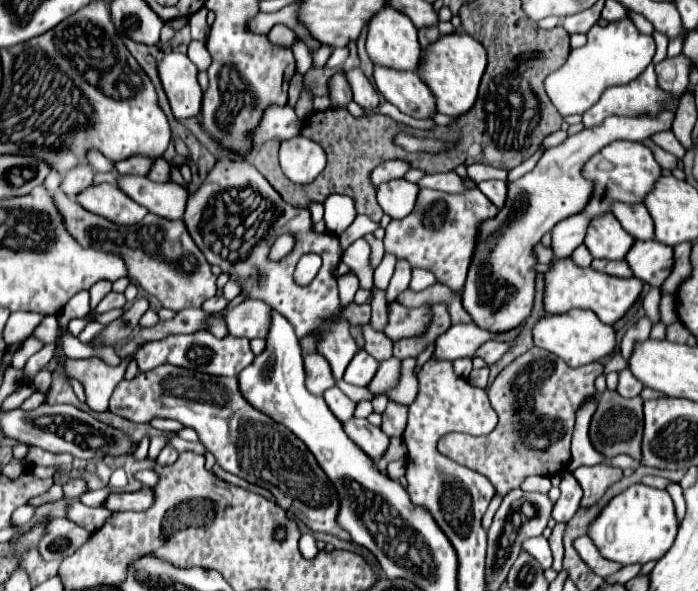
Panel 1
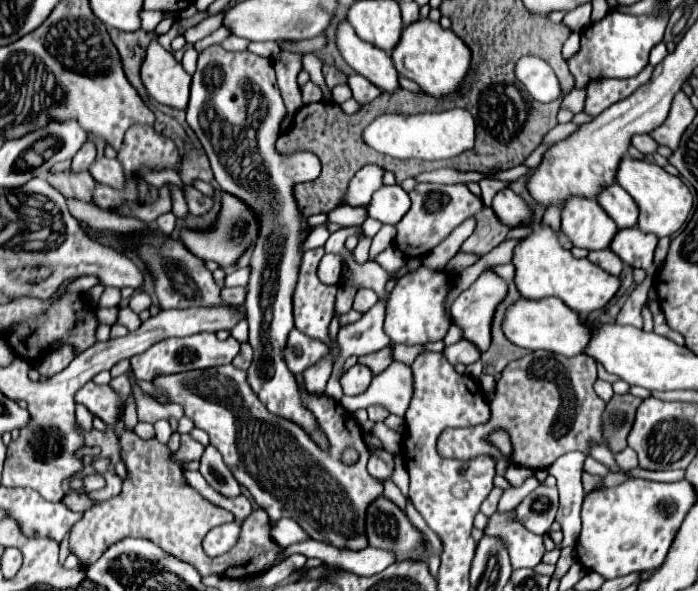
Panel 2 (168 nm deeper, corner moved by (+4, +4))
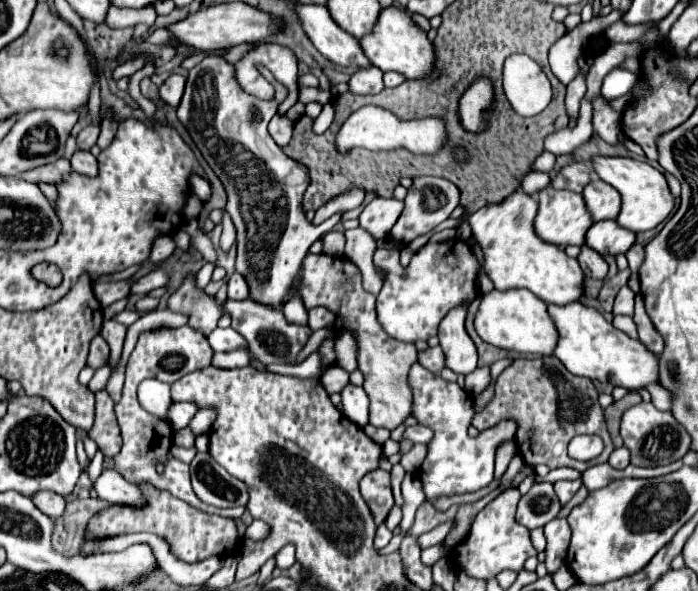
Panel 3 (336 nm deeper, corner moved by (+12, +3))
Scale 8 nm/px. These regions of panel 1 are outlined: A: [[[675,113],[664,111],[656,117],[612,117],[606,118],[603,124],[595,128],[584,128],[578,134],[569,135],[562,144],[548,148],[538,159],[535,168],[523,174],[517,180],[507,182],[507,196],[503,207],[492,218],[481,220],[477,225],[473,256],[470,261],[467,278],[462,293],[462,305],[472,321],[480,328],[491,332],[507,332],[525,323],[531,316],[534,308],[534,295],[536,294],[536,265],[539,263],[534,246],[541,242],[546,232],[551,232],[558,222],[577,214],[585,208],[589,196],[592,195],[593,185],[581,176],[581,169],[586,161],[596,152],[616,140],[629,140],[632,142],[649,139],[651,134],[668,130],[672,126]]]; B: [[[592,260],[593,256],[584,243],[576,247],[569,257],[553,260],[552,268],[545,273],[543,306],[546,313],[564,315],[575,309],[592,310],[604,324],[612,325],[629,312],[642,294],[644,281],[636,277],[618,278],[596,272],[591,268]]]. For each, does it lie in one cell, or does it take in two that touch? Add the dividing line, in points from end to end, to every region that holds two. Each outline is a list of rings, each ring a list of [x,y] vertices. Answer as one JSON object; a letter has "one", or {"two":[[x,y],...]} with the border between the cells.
{"A":"one","B":{"two":[[568,259],[571,259],[581,267],[590,267]]}}

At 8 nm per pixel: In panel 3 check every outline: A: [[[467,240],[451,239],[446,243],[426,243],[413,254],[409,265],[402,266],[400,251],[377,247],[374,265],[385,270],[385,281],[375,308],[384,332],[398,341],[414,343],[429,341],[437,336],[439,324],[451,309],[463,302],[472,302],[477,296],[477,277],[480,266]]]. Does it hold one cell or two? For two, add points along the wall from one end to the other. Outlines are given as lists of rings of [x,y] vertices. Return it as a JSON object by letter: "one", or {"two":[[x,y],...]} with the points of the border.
{"A":"one"}

